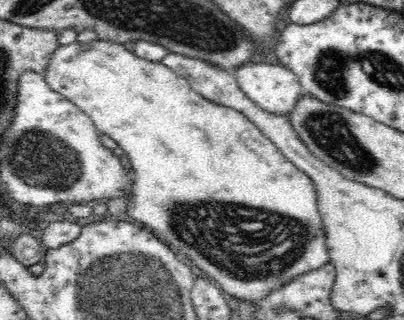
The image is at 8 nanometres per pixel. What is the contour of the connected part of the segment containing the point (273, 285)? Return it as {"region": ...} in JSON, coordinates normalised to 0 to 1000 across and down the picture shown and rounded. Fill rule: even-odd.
{"region":[[[238,119],[223,131],[183,125],[166,141],[146,138],[121,178],[106,241],[129,281],[161,300],[213,353],[248,419],[262,419],[307,469],[322,506],[322,531],[327,531],[327,569],[319,578],[317,631],[312,631],[314,669],[337,694],[351,694],[356,706],[376,713],[371,725],[386,725],[386,738],[401,744],[411,763],[450,781],[490,838],[515,850],[515,863],[530,881],[540,881],[569,925],[634,950],[641,938],[656,934],[673,906],[718,888],[723,875],[762,850],[782,850],[817,822],[797,684],[785,656],[782,591],[777,591],[772,559],[713,503],[688,459],[658,431],[649,409],[614,375],[611,363],[574,338],[510,313],[470,269],[455,241],[441,238],[408,200],[356,188],[304,138],[292,138],[282,122]],[[599,675],[614,675],[614,706],[599,688]]]}

